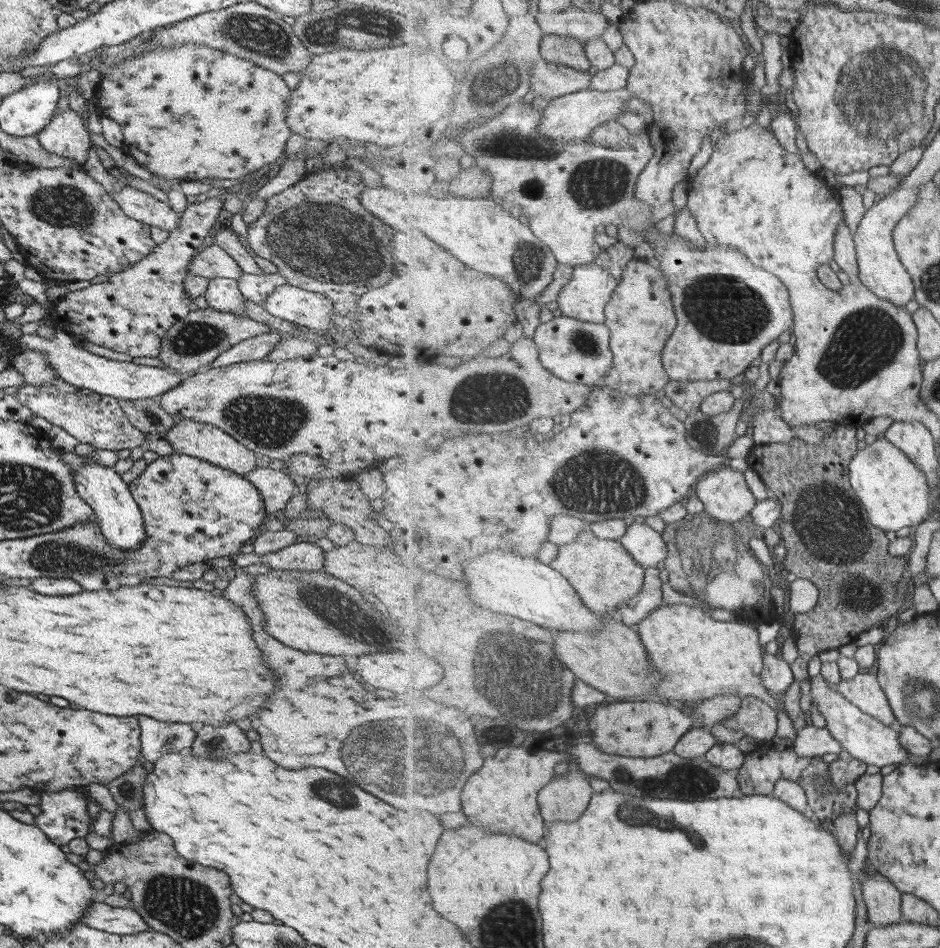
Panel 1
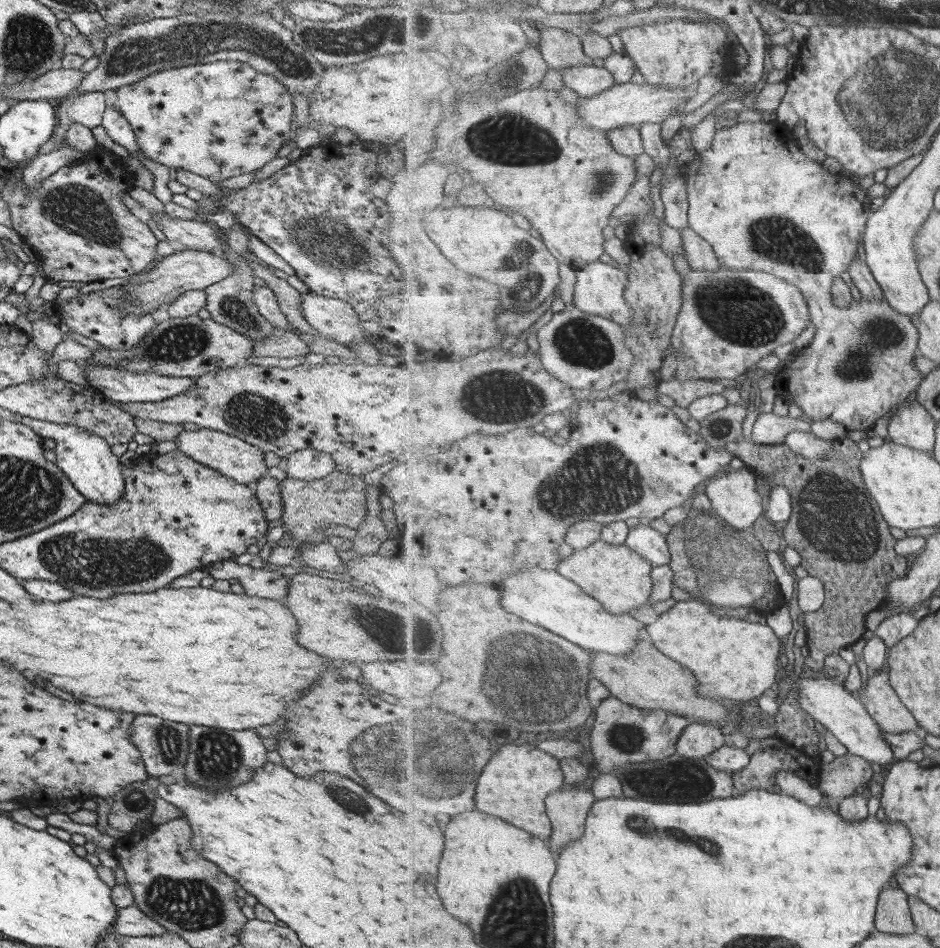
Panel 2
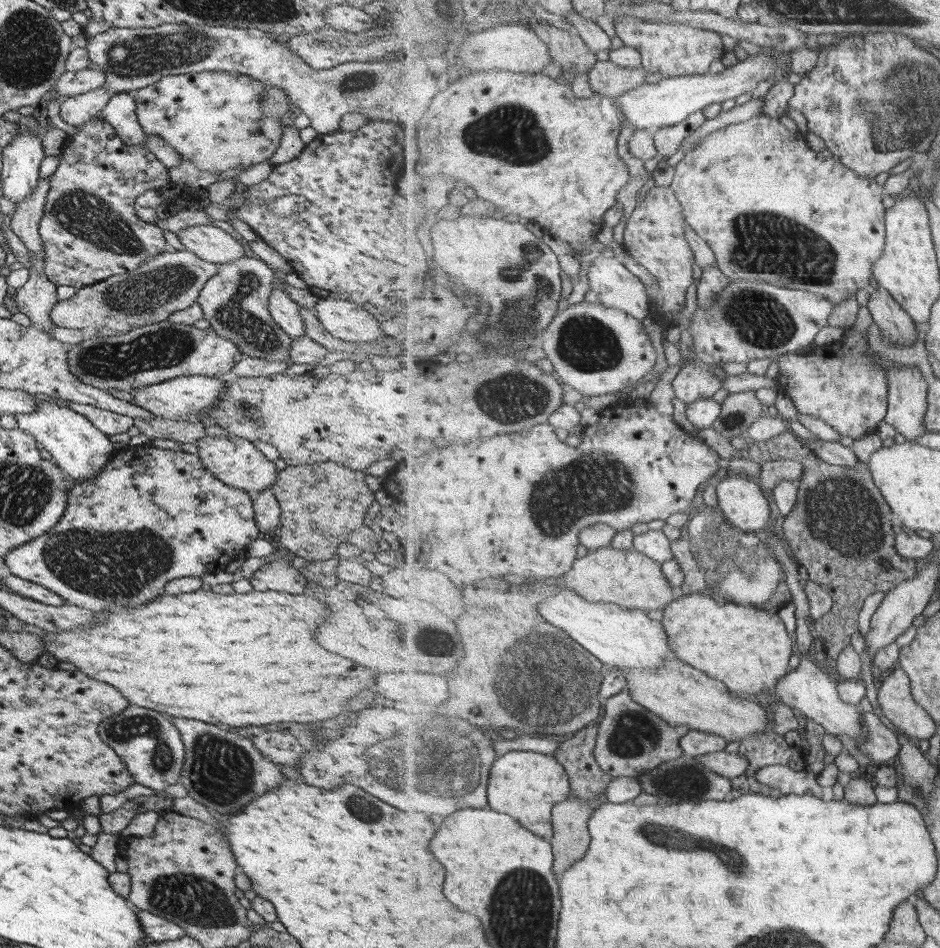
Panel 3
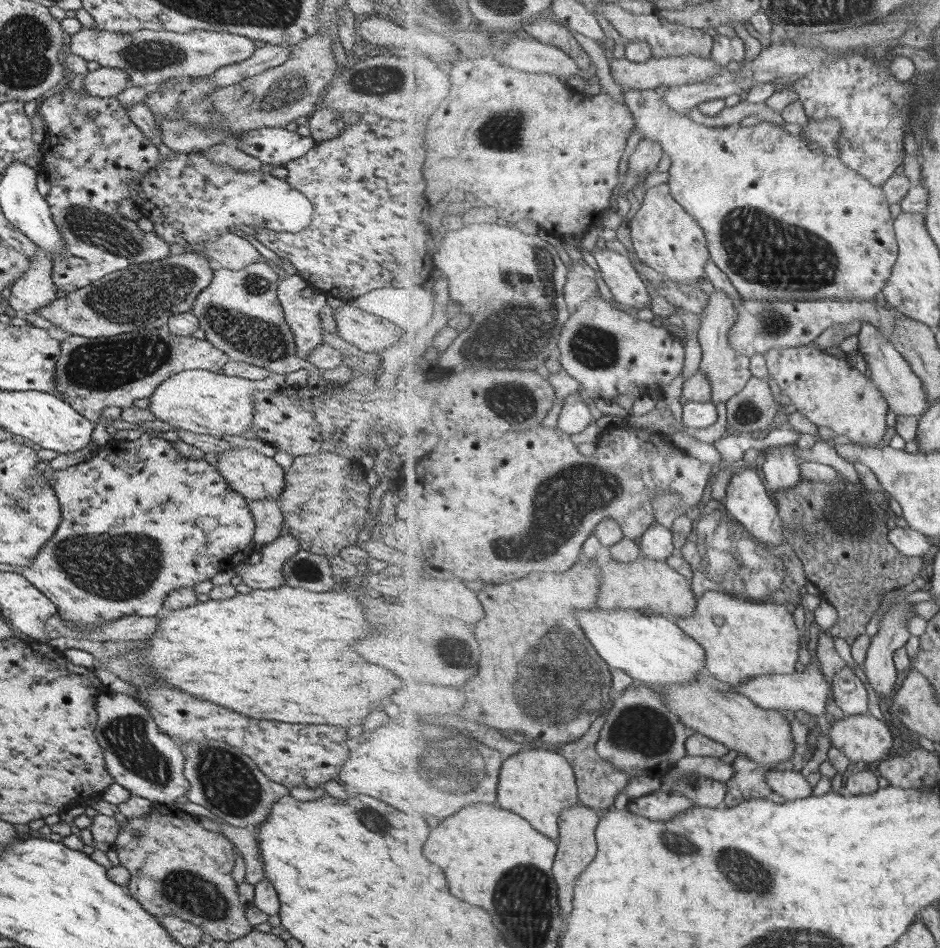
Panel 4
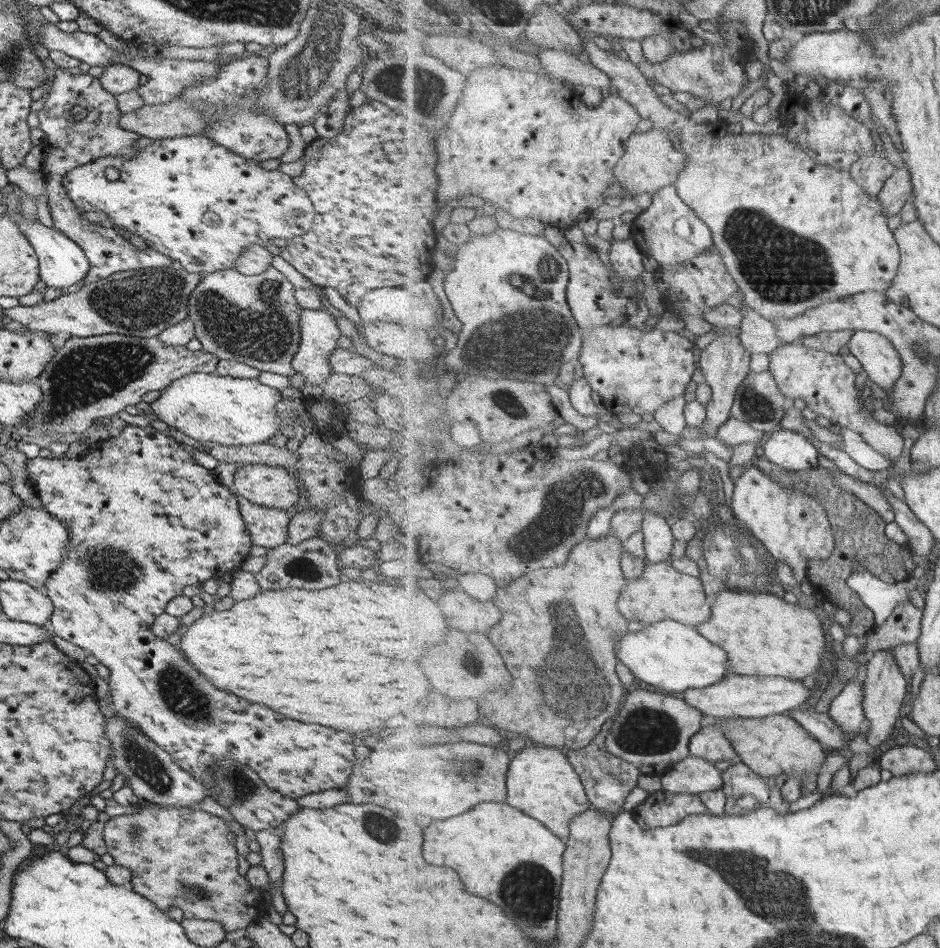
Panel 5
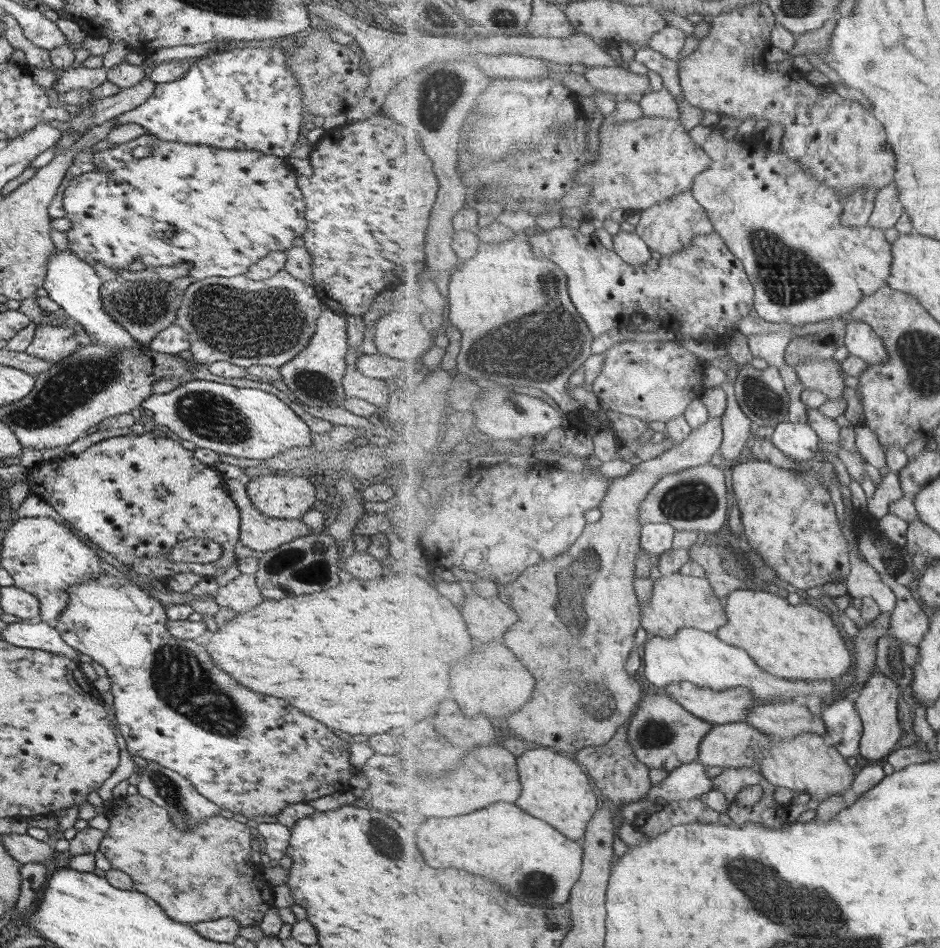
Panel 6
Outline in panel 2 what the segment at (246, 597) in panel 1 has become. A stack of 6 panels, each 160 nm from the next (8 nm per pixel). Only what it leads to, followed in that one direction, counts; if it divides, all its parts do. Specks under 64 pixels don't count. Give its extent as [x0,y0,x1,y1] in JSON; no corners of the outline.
[207,560,288,600]

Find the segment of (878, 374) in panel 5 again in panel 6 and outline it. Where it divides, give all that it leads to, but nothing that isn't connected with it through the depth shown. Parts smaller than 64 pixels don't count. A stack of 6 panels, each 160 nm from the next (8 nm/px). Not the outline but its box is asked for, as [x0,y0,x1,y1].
[844,319,888,365]

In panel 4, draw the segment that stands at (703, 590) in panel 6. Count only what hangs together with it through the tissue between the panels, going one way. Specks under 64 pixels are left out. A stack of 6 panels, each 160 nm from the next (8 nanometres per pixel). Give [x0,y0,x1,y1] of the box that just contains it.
[597,556,697,618]

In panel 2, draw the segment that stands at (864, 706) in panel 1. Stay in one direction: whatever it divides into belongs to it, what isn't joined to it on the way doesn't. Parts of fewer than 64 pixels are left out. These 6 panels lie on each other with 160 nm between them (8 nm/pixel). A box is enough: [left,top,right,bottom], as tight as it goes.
[859,671,924,734]

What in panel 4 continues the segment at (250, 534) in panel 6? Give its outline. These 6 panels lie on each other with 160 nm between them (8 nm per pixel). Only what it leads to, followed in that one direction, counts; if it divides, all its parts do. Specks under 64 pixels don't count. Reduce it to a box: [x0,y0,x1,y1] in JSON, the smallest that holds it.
[246,499,283,545]

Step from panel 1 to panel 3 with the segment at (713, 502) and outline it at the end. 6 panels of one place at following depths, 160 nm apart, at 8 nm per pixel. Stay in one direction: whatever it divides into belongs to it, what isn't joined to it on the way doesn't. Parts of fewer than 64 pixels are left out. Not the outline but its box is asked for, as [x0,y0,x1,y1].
[717,473,771,532]

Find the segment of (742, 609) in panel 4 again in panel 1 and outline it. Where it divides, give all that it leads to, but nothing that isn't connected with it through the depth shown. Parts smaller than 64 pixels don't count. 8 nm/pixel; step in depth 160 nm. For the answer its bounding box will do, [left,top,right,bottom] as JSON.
[635,604,770,705]

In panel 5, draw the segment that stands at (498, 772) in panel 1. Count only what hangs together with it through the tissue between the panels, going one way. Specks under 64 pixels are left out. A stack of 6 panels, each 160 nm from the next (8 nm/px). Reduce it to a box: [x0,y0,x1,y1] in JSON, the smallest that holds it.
[508,748,592,840]

